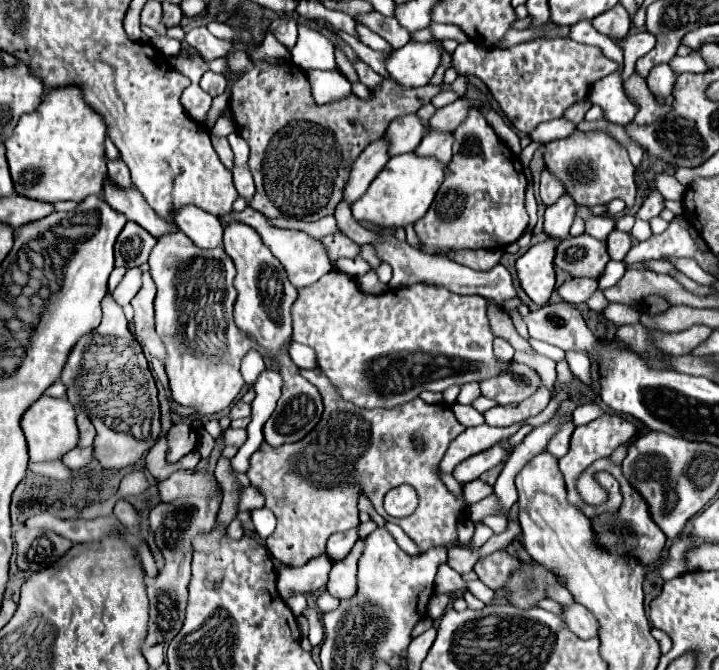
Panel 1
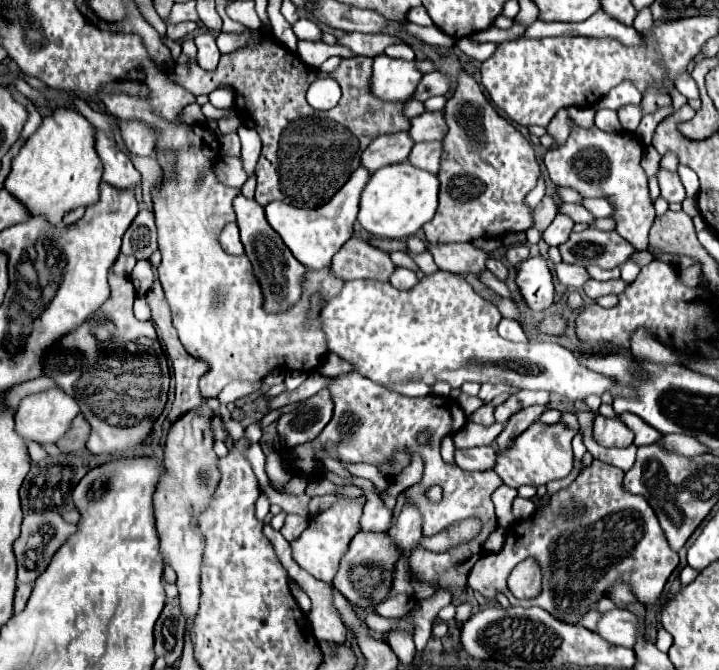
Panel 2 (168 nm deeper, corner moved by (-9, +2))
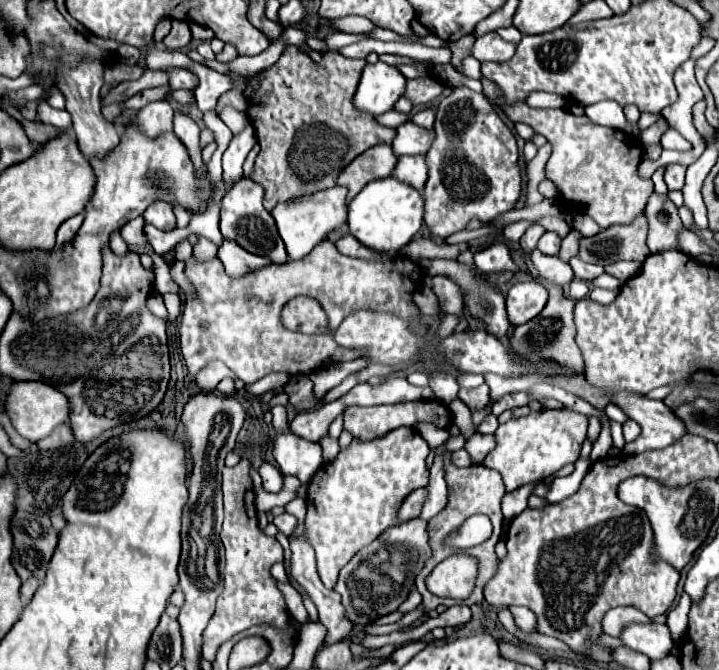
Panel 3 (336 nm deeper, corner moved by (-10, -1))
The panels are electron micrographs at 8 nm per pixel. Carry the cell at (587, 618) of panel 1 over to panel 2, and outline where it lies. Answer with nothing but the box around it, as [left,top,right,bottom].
[595,609,639,647]

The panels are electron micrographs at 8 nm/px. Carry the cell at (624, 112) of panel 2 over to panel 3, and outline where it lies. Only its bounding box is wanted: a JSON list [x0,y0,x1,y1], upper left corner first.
[586,100,638,136]

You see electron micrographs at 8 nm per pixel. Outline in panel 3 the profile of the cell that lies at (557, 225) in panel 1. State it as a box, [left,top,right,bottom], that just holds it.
[538,232,560,256]

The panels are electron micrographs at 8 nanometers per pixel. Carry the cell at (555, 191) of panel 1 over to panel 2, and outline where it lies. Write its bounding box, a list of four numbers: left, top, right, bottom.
[533,195,559,231]

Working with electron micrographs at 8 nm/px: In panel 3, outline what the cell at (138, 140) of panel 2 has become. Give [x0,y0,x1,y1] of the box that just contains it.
[132,100,174,136]

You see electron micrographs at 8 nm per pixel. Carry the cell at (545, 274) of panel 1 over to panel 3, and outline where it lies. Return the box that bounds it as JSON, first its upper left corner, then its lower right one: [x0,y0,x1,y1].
[506,282,548,326]

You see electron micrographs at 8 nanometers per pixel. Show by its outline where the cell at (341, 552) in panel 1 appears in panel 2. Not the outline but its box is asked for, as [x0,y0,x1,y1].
[321,467,391,533]

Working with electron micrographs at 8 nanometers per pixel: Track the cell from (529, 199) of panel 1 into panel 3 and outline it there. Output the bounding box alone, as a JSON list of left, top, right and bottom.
[530,250,574,286]

